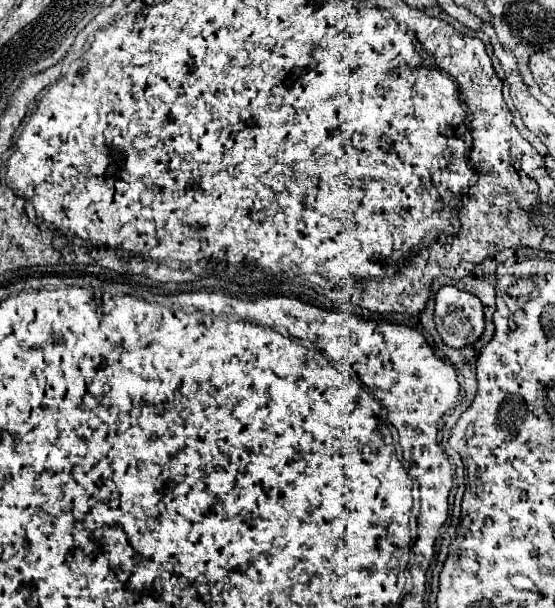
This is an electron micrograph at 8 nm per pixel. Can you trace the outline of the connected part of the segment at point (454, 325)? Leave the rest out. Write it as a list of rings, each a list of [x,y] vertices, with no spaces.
[[[442,286],[436,294],[434,322],[448,346],[464,348],[484,332],[484,306],[474,294],[456,286]]]

